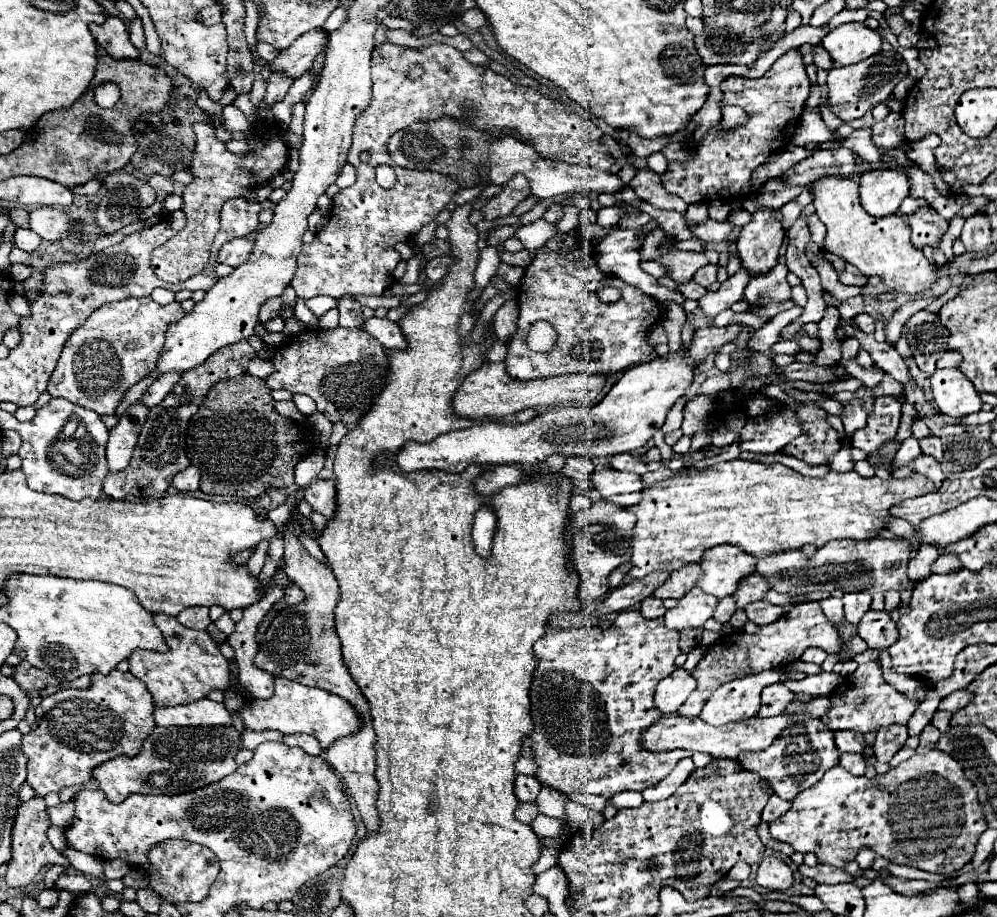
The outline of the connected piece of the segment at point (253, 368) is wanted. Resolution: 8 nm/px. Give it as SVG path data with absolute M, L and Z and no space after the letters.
M254 358L250 362L250 368L248 368L248 374L256 376L256 378L268 378L272 372L274 372L274 364L270 360L268 362L260 362L258 358Z

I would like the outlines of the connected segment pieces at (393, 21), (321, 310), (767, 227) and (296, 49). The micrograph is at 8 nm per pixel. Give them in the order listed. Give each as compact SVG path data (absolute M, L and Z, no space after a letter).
M380 10L378 12L379 20L386 25L389 29L403 29L407 32L412 31L413 24L402 18L388 16L385 10Z
M318 296L318 298L312 298L312 300L306 300L306 306L312 310L312 314L314 314L316 318L320 318L320 316L324 316L328 310L336 308L336 306L338 306L338 300L326 298L326 296Z
M760 208L752 214L752 220L740 230L738 254L742 266L750 270L752 276L766 274L778 264L778 250L786 230L782 226L780 210Z
M310 30L296 38L286 50L280 50L276 60L270 64L272 70L282 70L292 78L308 72L312 68L314 58L326 48L328 34L326 30Z

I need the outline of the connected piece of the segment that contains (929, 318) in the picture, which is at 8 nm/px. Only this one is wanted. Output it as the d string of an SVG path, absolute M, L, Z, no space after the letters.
M920 310L908 320L908 344L918 368L926 374L936 370L936 362L946 352L948 330L936 314Z

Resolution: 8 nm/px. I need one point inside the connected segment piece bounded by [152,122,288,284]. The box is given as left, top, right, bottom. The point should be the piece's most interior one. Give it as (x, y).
(219, 175)

